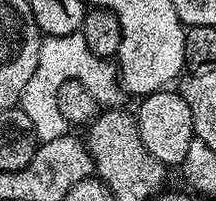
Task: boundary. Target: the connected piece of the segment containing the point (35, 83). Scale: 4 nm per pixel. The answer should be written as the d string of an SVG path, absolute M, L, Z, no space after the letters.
M80 32L67 36L48 36L39 48L39 64L35 64L35 73L27 80L27 88L23 88L19 108L30 116L38 139L50 142L67 133L67 123L60 115L58 105L59 88L69 80L77 80L97 101L98 107L117 108L126 101L127 95L121 89L121 79L116 65L108 58L101 58L91 48L87 48L87 40Z

